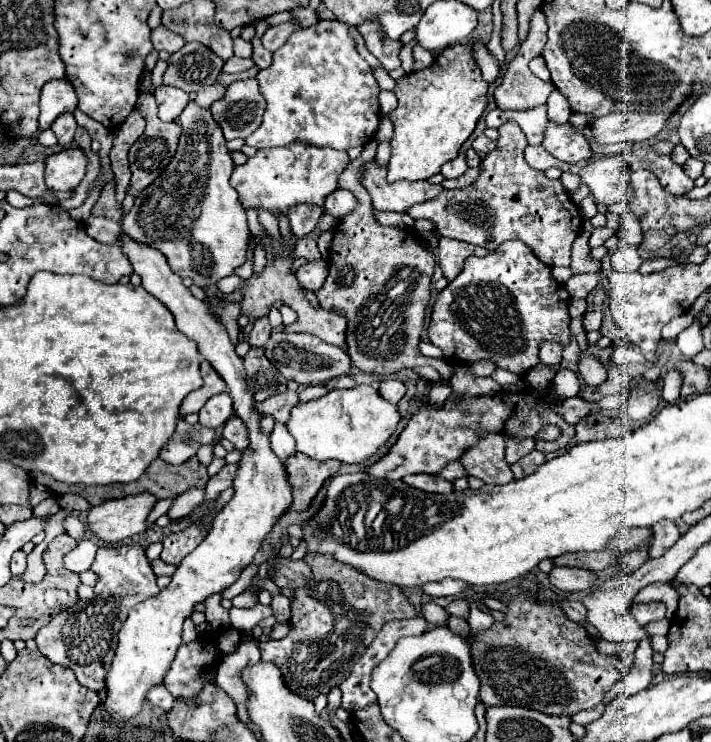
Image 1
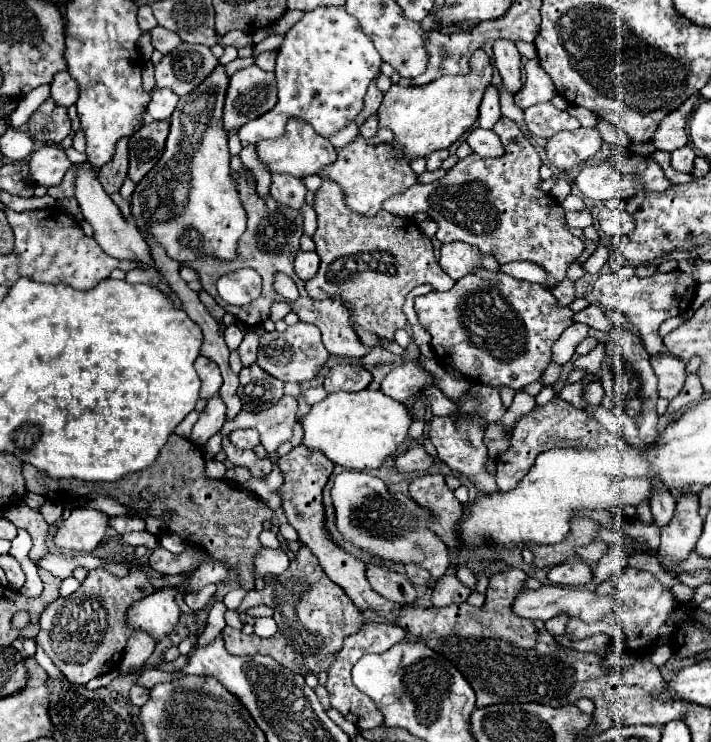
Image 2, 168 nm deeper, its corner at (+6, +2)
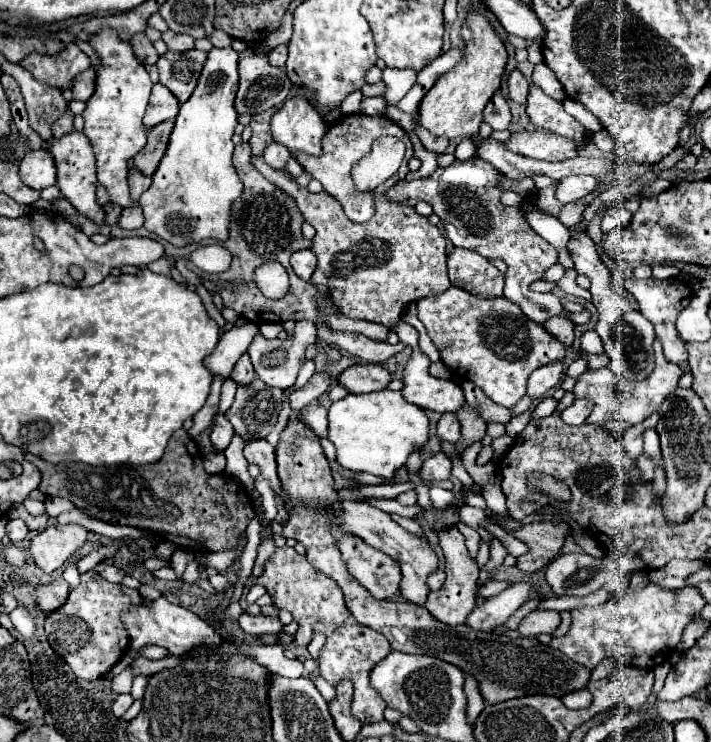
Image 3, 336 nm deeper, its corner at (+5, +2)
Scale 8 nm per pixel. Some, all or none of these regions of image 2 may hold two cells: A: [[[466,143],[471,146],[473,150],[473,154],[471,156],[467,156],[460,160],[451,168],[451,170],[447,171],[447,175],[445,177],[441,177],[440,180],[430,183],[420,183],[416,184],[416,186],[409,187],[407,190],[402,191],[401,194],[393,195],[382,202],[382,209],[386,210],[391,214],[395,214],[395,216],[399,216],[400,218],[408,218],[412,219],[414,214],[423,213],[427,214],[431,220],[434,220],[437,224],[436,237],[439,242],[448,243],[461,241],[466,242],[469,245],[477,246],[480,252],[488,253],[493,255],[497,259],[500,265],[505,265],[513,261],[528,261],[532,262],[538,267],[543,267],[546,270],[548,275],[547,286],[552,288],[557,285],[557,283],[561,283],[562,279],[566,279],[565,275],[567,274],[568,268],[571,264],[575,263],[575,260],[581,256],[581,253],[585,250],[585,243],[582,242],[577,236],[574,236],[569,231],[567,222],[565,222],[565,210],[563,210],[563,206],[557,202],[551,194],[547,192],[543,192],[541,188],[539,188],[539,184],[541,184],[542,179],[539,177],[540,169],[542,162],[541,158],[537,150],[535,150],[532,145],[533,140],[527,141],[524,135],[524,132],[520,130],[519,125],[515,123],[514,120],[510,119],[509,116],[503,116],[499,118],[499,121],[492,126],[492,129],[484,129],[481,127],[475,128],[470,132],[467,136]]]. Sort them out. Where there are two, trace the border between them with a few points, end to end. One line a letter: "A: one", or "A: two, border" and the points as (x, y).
A: two, border (492, 128), (503, 152), (494, 157), (482, 157), (473, 153)

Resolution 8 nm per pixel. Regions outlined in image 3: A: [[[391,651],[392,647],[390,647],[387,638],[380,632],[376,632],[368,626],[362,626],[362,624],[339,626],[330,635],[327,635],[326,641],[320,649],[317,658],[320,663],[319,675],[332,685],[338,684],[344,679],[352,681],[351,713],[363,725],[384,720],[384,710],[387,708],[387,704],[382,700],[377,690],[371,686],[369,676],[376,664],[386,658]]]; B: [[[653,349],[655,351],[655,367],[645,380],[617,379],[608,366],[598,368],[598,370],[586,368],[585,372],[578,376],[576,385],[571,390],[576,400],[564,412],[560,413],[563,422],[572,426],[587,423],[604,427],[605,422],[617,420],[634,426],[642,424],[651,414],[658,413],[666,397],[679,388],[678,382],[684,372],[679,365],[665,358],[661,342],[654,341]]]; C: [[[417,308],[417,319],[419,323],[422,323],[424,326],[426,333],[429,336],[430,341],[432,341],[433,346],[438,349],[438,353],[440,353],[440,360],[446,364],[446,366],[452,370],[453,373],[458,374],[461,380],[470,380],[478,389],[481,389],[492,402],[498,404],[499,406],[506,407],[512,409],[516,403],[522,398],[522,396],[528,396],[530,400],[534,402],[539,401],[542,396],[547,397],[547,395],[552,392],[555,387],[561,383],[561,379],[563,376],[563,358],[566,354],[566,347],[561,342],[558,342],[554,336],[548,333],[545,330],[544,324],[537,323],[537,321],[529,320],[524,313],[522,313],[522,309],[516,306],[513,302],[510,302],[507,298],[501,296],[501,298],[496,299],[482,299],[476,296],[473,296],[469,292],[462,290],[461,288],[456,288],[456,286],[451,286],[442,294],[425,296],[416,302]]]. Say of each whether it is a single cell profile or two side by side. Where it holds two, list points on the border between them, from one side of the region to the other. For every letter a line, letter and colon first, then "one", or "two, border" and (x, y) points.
A: one
B: two, border (576, 399), (585, 398), (592, 405), (585, 419), (586, 422)
C: two, border (562, 360), (553, 361), (537, 368), (528, 377), (525, 394)

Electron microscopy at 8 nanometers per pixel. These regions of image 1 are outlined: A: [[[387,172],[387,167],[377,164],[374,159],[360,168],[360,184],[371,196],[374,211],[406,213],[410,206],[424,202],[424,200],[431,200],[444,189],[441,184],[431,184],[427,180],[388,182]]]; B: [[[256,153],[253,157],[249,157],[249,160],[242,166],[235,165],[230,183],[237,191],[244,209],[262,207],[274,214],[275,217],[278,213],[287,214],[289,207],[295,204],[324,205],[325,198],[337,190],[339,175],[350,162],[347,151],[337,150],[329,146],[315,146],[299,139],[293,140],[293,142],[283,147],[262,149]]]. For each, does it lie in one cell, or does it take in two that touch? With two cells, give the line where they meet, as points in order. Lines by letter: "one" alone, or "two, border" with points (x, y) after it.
A: one
B: one

